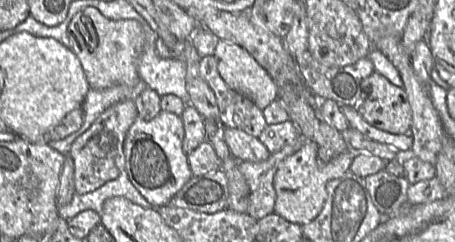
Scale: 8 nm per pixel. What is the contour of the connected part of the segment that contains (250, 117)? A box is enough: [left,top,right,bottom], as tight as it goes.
[199,55,267,137]

